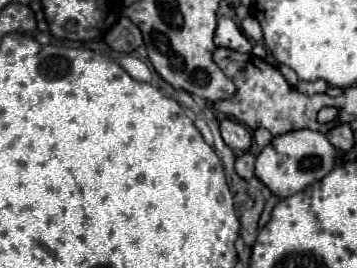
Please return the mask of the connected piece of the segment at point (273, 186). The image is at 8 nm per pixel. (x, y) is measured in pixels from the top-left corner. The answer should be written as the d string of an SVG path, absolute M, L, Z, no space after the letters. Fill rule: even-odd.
M299 129L289 131L285 135L277 135L257 157L255 161L255 177L277 197L285 199L291 197L303 187L309 187L311 183L323 179L333 167L337 159L337 149L329 143L329 139L323 133Z

